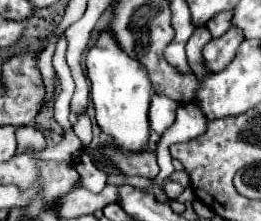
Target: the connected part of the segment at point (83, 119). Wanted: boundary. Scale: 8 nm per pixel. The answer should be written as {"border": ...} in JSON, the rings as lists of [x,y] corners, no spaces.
{"border":[[[81,115],[81,117],[77,119],[77,123],[73,125],[73,131],[75,131],[75,135],[81,139],[83,147],[87,147],[87,145],[91,143],[91,119],[89,119],[87,115]]]}

